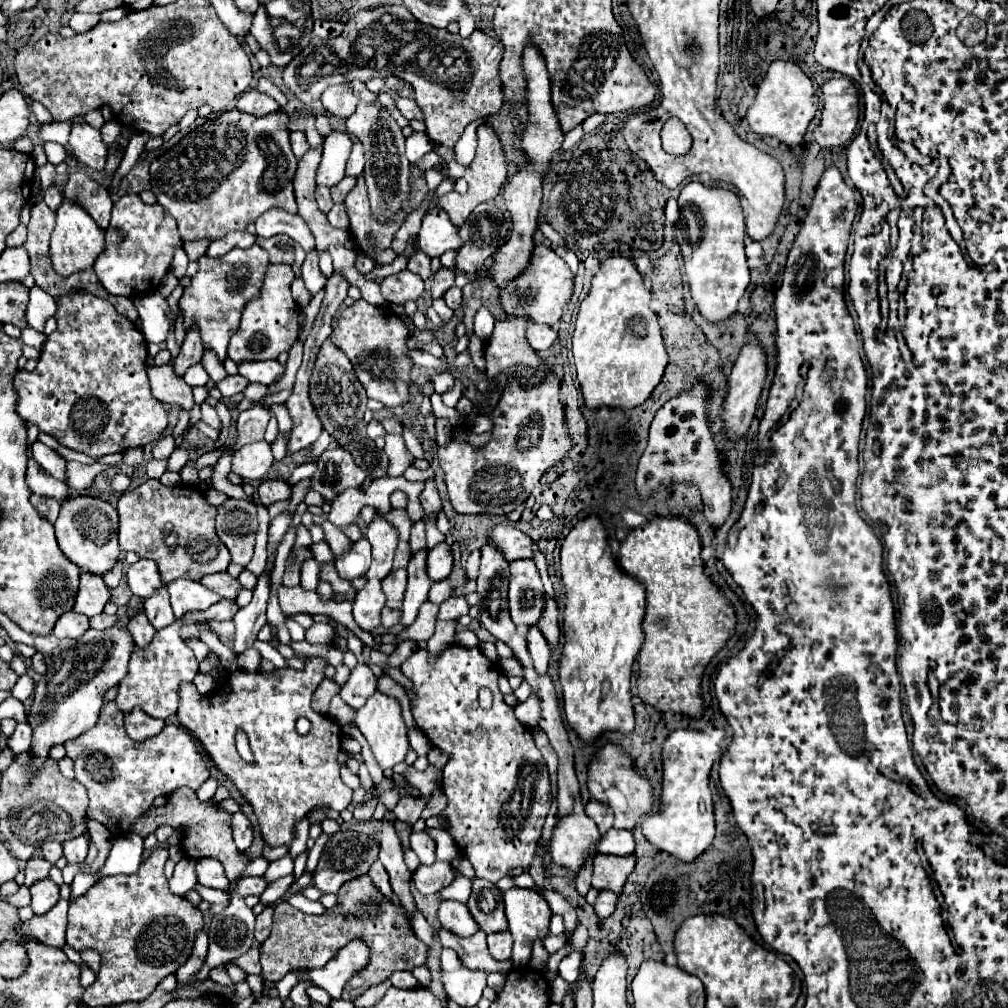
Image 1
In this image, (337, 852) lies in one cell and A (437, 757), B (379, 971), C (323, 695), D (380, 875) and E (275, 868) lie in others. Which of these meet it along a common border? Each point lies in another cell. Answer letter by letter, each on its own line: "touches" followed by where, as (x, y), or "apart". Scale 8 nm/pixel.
A: apart
B: touches (352, 878)
C: apart
D: touches (371, 865)
E: apart

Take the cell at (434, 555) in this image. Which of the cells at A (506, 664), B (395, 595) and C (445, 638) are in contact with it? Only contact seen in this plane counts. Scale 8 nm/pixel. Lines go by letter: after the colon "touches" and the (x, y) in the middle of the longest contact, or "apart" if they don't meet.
A: apart
B: apart
C: apart

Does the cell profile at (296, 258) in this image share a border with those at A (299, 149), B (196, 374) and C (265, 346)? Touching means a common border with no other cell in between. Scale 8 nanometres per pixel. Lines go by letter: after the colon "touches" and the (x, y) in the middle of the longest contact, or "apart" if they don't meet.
A: apart
B: apart
C: touches (285, 263)

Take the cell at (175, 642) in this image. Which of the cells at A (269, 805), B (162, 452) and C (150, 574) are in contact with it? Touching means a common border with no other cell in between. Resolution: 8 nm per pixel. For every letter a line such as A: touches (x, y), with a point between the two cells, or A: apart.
A: touches (179, 694)
B: apart
C: apart

